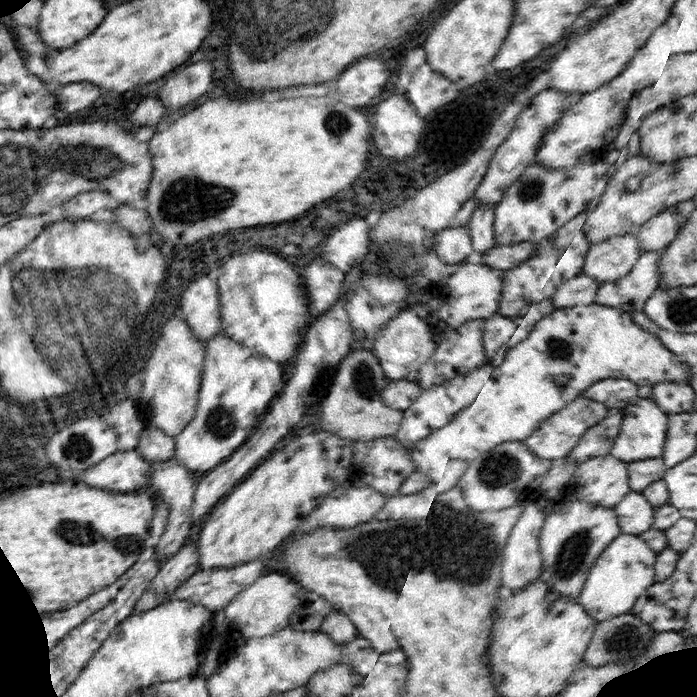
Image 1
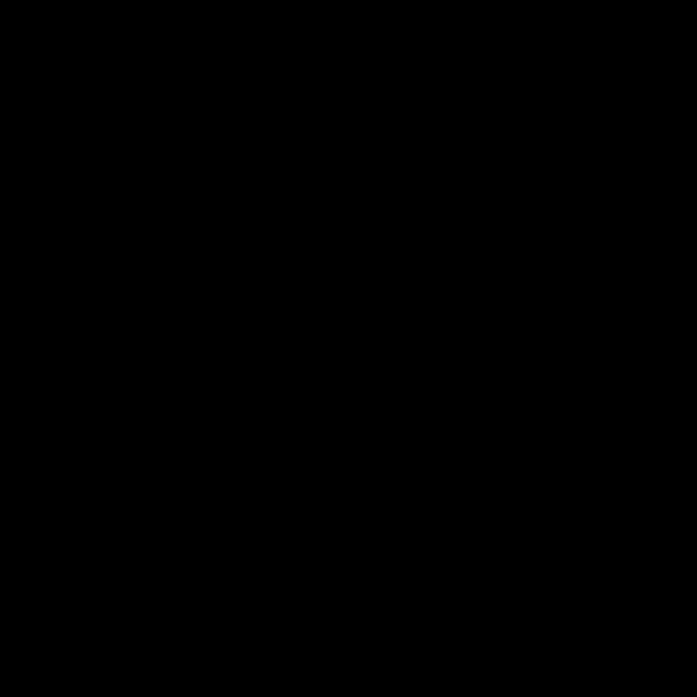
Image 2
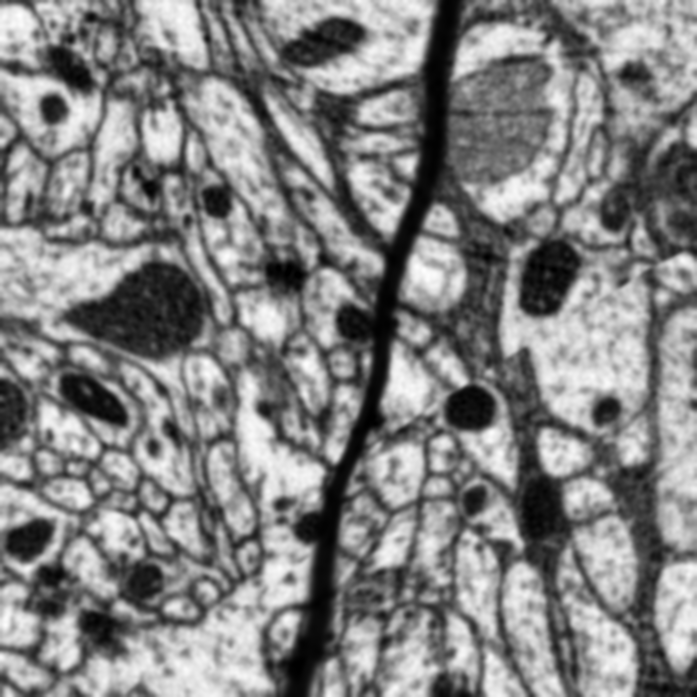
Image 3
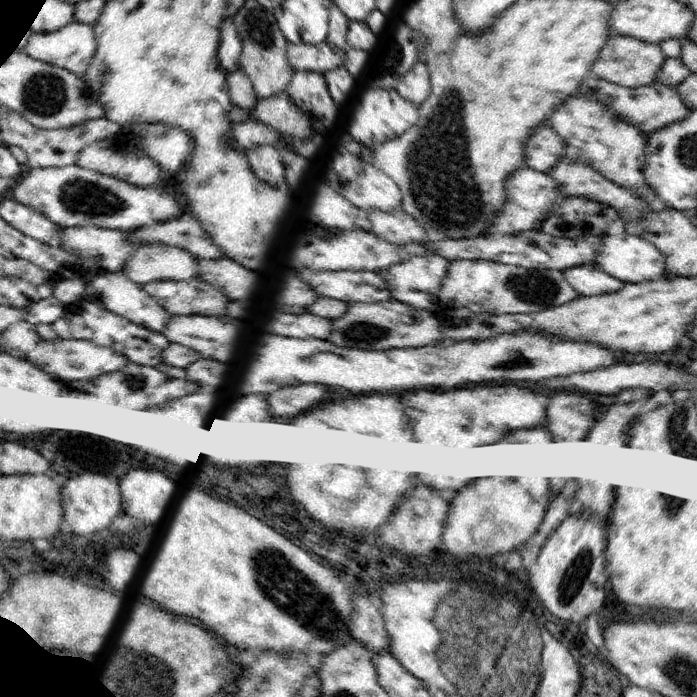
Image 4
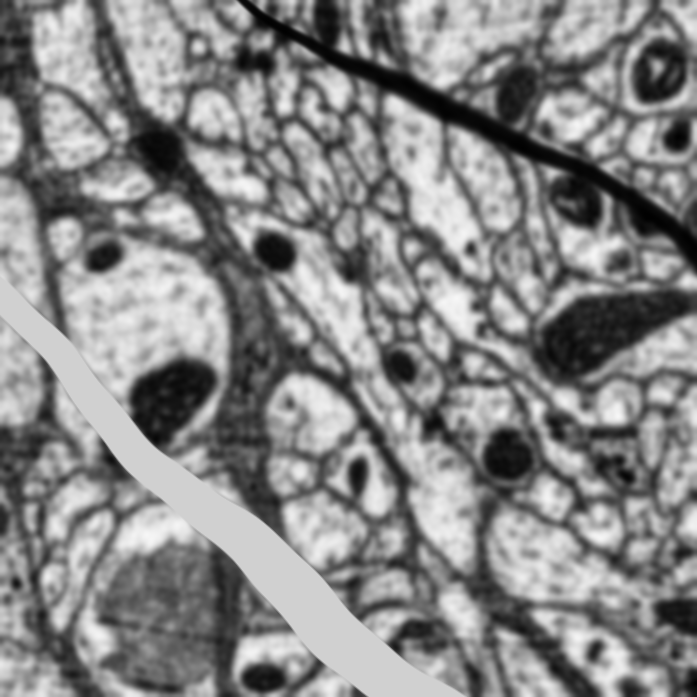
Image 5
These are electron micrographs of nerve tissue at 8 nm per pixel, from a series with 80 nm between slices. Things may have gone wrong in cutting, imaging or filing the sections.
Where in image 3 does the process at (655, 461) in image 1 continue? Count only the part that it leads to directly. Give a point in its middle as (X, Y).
(154, 499)

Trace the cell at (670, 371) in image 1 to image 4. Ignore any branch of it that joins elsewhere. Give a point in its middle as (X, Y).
(161, 24)

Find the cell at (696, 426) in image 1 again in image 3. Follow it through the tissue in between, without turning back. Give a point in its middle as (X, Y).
(159, 545)

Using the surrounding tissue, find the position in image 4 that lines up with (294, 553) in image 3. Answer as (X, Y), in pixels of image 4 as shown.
(262, 226)

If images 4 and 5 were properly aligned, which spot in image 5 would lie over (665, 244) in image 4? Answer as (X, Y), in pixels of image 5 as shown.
(630, 545)

